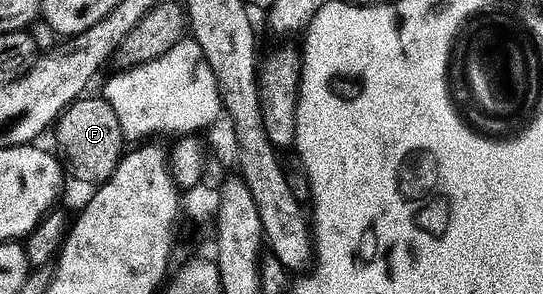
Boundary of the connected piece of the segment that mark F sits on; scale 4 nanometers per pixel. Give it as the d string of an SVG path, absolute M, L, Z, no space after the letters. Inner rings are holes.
M104 97L81 98L75 101L60 117L56 125L56 145L62 149L60 157L67 170L73 175L103 175L109 177L122 160L126 140L116 111Z

